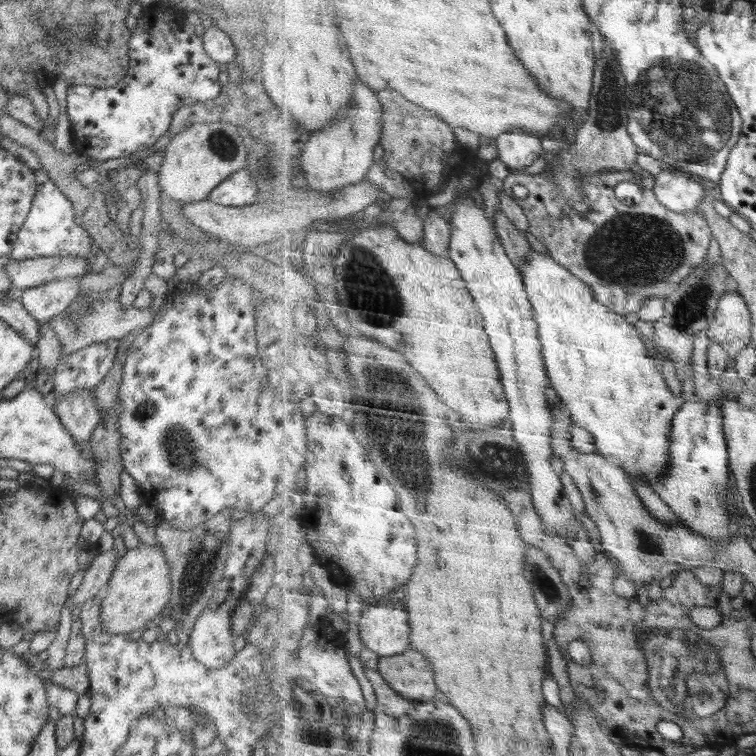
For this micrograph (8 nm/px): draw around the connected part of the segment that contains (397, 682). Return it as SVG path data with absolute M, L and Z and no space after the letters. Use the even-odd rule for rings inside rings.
M410 648L405 653L399 655L381 657L378 666L382 676L389 681L389 685L397 689L403 697L408 696L414 701L431 701L436 699L438 686L436 686L436 676L434 676L434 664L422 654L422 651Z

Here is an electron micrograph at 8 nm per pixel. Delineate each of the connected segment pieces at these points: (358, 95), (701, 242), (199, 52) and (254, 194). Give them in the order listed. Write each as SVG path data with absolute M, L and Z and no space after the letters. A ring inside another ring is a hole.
M358 80L358 90L354 92L353 107L347 110L347 117L336 119L328 127L312 134L307 148L300 156L304 169L302 183L312 189L330 194L367 180L372 165L377 162L374 152L381 144L384 107L378 92L374 92L364 80Z
M552 170L552 177L551 177L551 176L550 176L550 175L547 175L547 174L546 174L546 173L538 173L538 174L536 174L536 175L528 175L528 174L526 174L526 173L525 173L525 174L522 174L522 173L521 173L521 171L518 171L518 173L513 173L513 171L511 171L511 172L510 172L510 174L509 174L509 175L508 175L508 177L507 177L507 178L506 178L506 179L505 179L505 180L504 180L504 182L505 182L505 185L504 185L504 190L505 190L505 191L506 191L506 192L507 192L507 193L508 193L508 194L511 194L511 195L512 195L512 196L513 196L513 197L514 197L514 198L516 198L516 200L517 200L517 201L518 201L518 202L519 202L519 203L520 203L520 206L522 206L522 208L523 208L523 209L524 209L524 210L525 210L525 213L526 213L526 214L527 214L527 215L528 215L528 218L529 218L529 219L530 219L530 224L531 224L531 233L532 233L532 234L533 234L533 235L534 235L534 237L536 237L536 238L537 238L537 239L538 239L538 240L539 240L539 241L541 241L541 242L542 242L542 243L543 243L543 244L544 244L544 245L545 245L545 246L546 246L546 247L547 247L547 250L548 250L548 253L549 253L549 254L550 254L550 255L552 255L552 256L553 256L553 257L554 257L554 258L555 258L555 259L556 259L556 260L557 260L557 261L558 261L558 262L559 262L559 263L560 263L560 264L563 264L563 265L565 265L565 267L566 267L566 268L569 268L569 269L570 269L570 270L571 270L571 271L572 271L572 272L573 272L573 273L574 273L574 274L575 274L575 275L576 275L576 276L578 276L578 278L581 278L581 279L582 279L582 280L585 280L585 281L586 281L586 282L587 282L587 283L588 283L588 284L589 284L589 285L590 285L590 286L591 286L591 287L592 287L592 288L593 288L593 289L594 289L594 292L595 292L595 293L596 293L596 296L597 296L597 299L598 299L598 300L601 300L601 301L602 301L602 302L603 302L603 303L604 303L604 304L605 304L605 305L606 305L606 306L609 306L609 307L610 307L610 308L611 308L611 309L613 309L613 310L614 310L614 311L616 311L616 312L617 312L617 313L618 313L618 314L621 314L621 315L624 315L624 316L628 316L628 314L634 314L634 312L636 312L636 313L637 313L637 312L640 312L640 311L641 311L641 310L642 310L642 307L643 307L643 306L644 306L644 303L645 303L645 302L646 302L646 301L647 301L647 300L648 300L648 299L651 299L651 298L654 298L654 297L663 297L663 298L667 298L667 297L669 297L669 296L670 296L670 295L673 295L673 294L674 294L674 293L675 293L675 292L676 292L676 291L677 291L677 290L678 290L678 289L679 289L679 288L680 288L680 287L681 287L681 284L682 284L682 283L684 283L684 282L685 282L685 280L686 280L686 279L688 279L688 278L689 278L689 276L690 276L690 275L692 275L692 274L693 274L693 272L694 272L694 270L696 270L696 268L698 268L698 267L699 267L699 266L700 266L700 265L701 265L701 264L703 264L703 262L705 262L705 260L706 260L706 256L708 256L708 252L710 252L710 246L712 246L712 237L714 237L714 236L713 236L713 228L712 228L712 226L711 226L711 225L710 225L710 224L709 224L709 220L708 220L708 219L707 219L707 218L706 218L706 216L703 216L703 217L702 217L702 215L700 215L700 213L698 213L698 211L697 211L697 210L696 210L696 211L688 211L688 212L685 212L685 213L679 213L679 212L676 212L676 211L675 211L675 210L672 210L672 209L671 209L671 208L668 208L668 207L667 207L667 206L666 206L666 205L665 205L665 204L664 204L664 203L663 203L663 202L662 202L662 201L661 201L661 200L660 200L660 199L659 199L659 198L658 198L658 197L657 197L657 192L654 192L654 189L653 189L653 190L649 190L649 189L643 189L643 191L644 191L644 199L643 199L643 200L642 200L642 201L641 201L641 203L639 203L639 204L635 204L635 205L630 205L630 206L628 206L628 204L624 204L624 202L621 202L621 201L620 201L620 200L619 200L619 199L618 199L618 198L617 198L617 197L616 197L616 186L618 186L618 184L622 184L622 182L628 182L628 181L630 181L630 182L634 182L634 183L637 183L637 184L638 184L638 185L640 185L640 184L641 184L641 176L639 176L639 175L638 175L638 174L637 174L637 173L636 173L636 170L629 170L629 171L604 171L604 172L601 172L601 174L600 174L600 175L594 175L594 176L591 176L591 177L590 177L590 178L589 178L589 179L588 179L588 180L587 180L587 183L586 183L586 184L585 184L585 197L586 197L586 200L588 200L588 201L589 201L589 203L590 203L590 204L591 204L591 206L592 206L592 214L588 214L588 215L587 215L587 214L582 214L582 213L579 213L579 212L578 212L578 211L577 211L577 210L576 210L576 209L573 209L573 206L572 206L572 205L571 205L571 204L570 204L570 201L569 201L569 200L568 200L568 199L567 199L567 198L566 198L566 197L565 197L565 194L564 194L564 193L563 193L563 190L562 190L562 189L561 189L561 186L560 186L560 185L559 185L559 184L558 184L558 183L557 183L557 182L556 182L556 181L555 181L555 180L554 180L554 179L553 179L553 177L554 177L554 170ZM518 184L521 184L521 185L524 185L524 186L525 186L525 187L526 187L526 188L527 188L527 189L528 189L528 190L529 190L529 195L528 195L528 196L527 196L527 197L526 197L526 198L525 198L525 199L522 199L522 198L517 198L517 197L515 197L515 196L514 196L514 195L513 195L513 194L514 194L514 188L516 188L516 186L518 186Z
M179 6L174 16L182 16L182 22L178 20L166 20L166 24L158 24L158 30L154 28L152 20L141 20L130 32L130 70L116 84L116 92L100 92L89 87L70 88L66 96L67 115L71 122L71 138L73 148L82 156L89 159L95 158L105 161L120 157L126 157L132 152L148 150L164 135L169 126L173 114L183 106L194 103L214 100L222 94L222 86L219 81L219 63L214 62L204 50L203 42L196 33L194 26L186 22L189 15L183 14L183 6Z
M240 169L225 178L212 189L208 200L229 207L241 207L256 203L262 197L248 169Z

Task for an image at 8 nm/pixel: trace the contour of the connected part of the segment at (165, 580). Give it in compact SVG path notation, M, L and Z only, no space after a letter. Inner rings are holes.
M140 543L117 559L106 590L101 595L102 628L115 635L130 634L153 626L160 618L171 597L170 566L162 548Z

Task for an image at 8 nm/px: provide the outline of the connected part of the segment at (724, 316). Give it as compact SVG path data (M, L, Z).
M726 293L708 334L730 353L730 368L735 368L742 350L753 344L753 328L753 312L747 300L740 293Z

